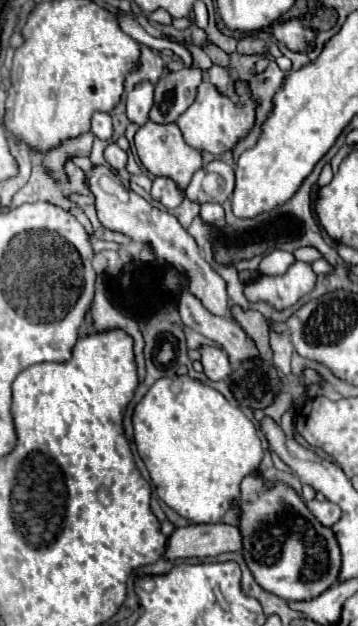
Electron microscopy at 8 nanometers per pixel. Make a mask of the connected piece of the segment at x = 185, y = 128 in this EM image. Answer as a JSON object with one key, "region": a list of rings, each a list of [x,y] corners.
{"region":[[[202,82],[198,86],[194,104],[176,122],[184,134],[184,140],[192,148],[206,150],[210,154],[224,154],[226,150],[232,150],[232,146],[242,136],[246,136],[254,126],[254,108],[256,108],[256,104],[250,98],[250,90],[244,82],[236,82],[236,96],[238,96],[238,102],[234,102],[234,98],[228,94],[220,94],[214,84]]]}

